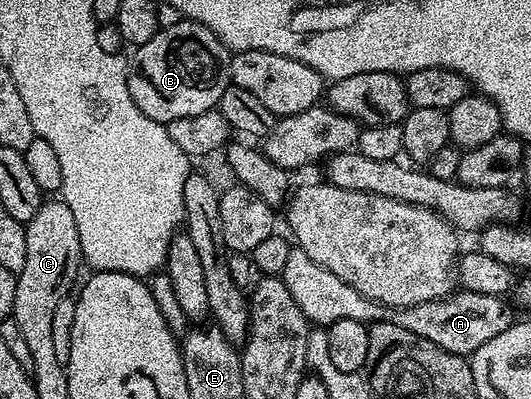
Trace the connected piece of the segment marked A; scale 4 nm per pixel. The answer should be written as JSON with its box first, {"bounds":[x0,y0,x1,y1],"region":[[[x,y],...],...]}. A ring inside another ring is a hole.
{"bounds":[394,290,514,356],"region":[[[464,290],[454,292],[446,298],[397,309],[394,321],[402,328],[414,332],[414,336],[422,336],[430,340],[430,344],[446,348],[446,352],[470,356],[478,348],[482,348],[486,340],[494,340],[498,332],[506,332],[506,328],[512,325],[514,315],[508,311],[504,301],[503,297],[495,294],[479,294],[473,290]]]}

